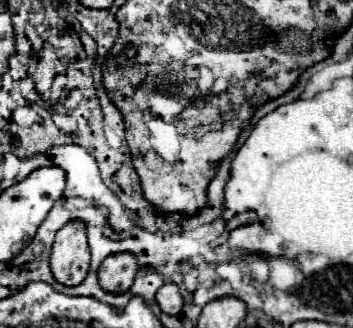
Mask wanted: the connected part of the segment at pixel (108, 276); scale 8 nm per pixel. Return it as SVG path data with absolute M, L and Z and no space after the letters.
M127 251L119 255L109 255L99 267L99 283L103 285L105 291L123 293L133 285L137 271L139 271L139 265L135 255Z

